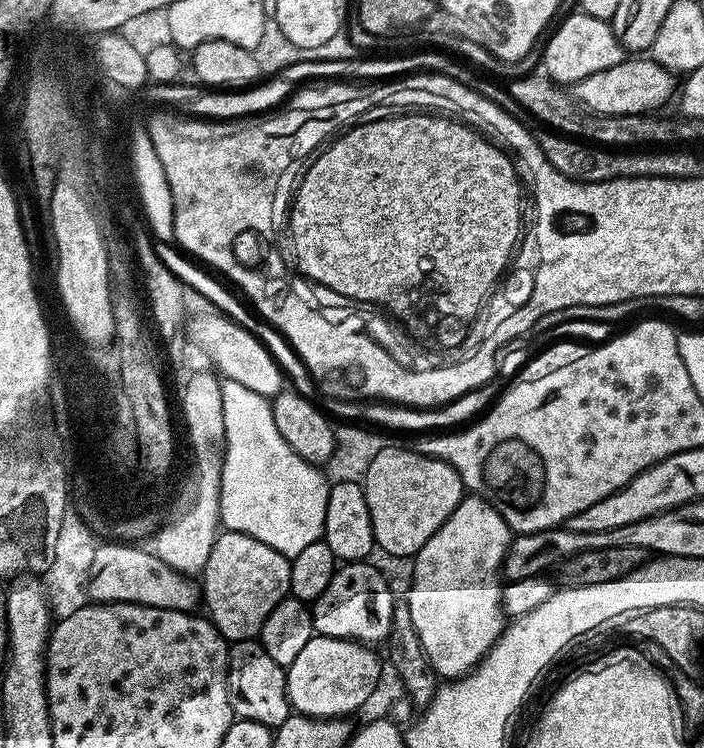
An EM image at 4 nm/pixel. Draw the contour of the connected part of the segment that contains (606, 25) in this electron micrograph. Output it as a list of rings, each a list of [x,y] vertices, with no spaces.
[[[579,10],[573,12],[573,16],[555,25],[556,33],[547,37],[548,45],[542,53],[543,71],[561,86],[577,84],[582,78],[590,78],[590,74],[598,74],[598,70],[610,70],[610,66],[618,66],[626,58],[626,50],[609,21],[590,18],[590,14]]]

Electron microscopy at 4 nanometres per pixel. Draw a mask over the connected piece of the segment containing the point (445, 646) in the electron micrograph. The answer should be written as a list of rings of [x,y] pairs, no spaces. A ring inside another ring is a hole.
[[[468,494],[458,502],[454,514],[442,522],[434,538],[430,538],[430,542],[426,542],[426,546],[416,553],[416,565],[412,568],[412,585],[408,588],[406,603],[414,630],[418,630],[418,638],[422,638],[422,650],[426,650],[428,664],[434,666],[437,677],[449,681],[467,676],[504,632],[506,613],[501,572],[513,539],[512,529],[494,506],[480,496]]]

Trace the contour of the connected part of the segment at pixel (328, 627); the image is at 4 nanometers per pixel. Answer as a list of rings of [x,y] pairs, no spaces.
[[[372,562],[341,563],[330,578],[330,586],[322,590],[318,599],[311,601],[313,633],[339,640],[359,640],[361,644],[369,646],[383,645],[392,632],[392,619],[397,603],[397,597],[392,597],[392,588],[388,585],[387,578],[372,565]]]

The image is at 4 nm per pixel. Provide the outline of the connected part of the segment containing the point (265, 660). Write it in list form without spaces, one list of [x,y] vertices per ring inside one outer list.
[[[259,639],[235,641],[228,649],[228,693],[233,717],[250,722],[262,722],[273,730],[282,726],[282,722],[286,722],[286,718],[293,715],[292,705],[289,704],[286,694],[287,677],[285,665],[274,662],[274,658],[270,658],[270,654],[266,654],[266,650],[260,645]]]

